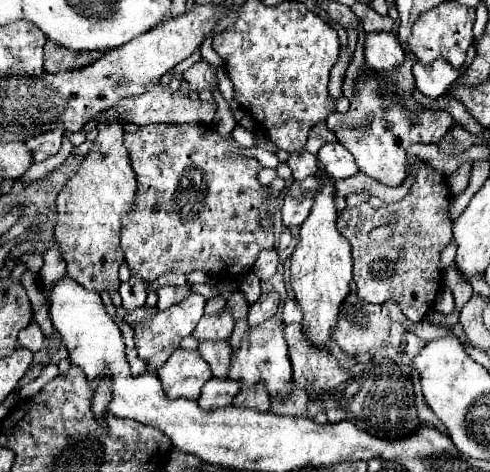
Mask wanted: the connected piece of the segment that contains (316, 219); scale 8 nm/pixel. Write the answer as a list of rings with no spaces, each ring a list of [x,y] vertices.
[[[317,171],[323,179],[323,187],[315,197],[315,205],[301,225],[299,243],[291,257],[291,287],[295,291],[295,303],[303,313],[303,333],[313,347],[329,349],[333,341],[333,331],[337,327],[339,307],[349,295],[349,281],[351,281],[351,245],[337,233],[337,209],[333,201],[333,181],[329,175]]]

